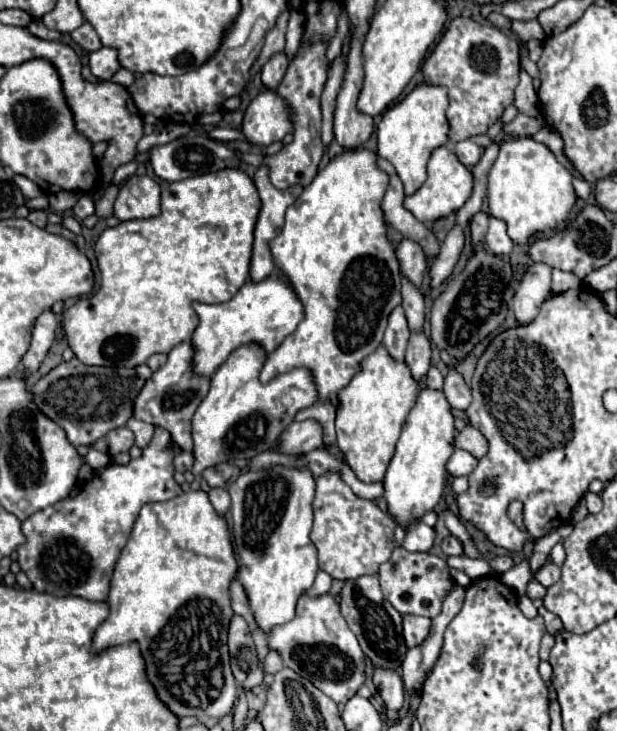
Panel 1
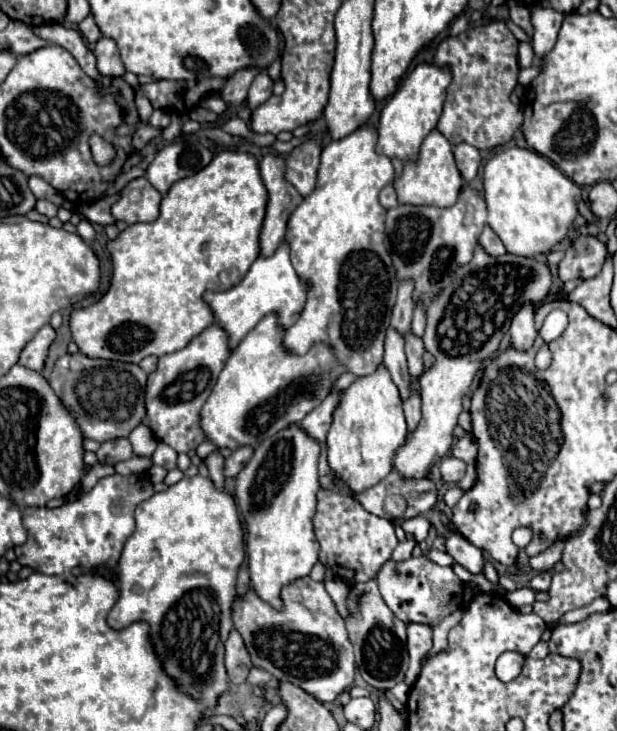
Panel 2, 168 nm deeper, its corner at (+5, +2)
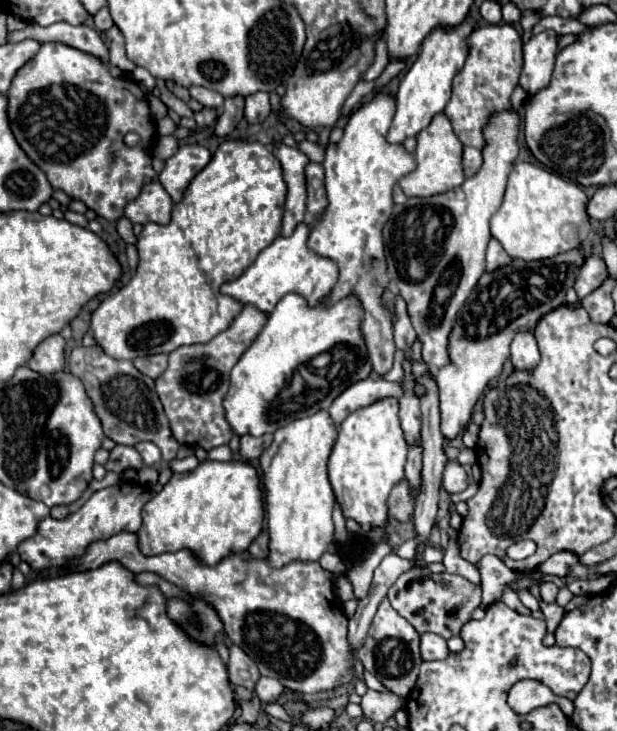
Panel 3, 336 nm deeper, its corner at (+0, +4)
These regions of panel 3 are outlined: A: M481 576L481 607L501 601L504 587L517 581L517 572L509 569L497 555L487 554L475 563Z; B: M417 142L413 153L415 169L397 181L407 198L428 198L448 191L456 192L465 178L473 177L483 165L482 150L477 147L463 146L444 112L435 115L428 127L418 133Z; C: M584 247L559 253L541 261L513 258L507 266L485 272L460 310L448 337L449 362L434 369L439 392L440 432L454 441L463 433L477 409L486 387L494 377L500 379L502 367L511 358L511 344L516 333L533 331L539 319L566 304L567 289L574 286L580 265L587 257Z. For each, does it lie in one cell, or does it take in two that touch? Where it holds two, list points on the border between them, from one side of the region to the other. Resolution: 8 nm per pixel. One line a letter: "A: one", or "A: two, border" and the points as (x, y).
A: one
B: two, border (463, 146), (461, 164), (465, 177)
C: one

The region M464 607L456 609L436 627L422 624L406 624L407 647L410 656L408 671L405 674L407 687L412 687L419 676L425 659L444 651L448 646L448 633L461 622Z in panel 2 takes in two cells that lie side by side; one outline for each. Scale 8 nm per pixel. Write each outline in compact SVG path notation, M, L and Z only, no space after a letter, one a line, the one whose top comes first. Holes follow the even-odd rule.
M464 607L456 609L449 617L446 617L444 621L441 621L439 625L432 628L433 648L431 648L431 651L426 655L425 659L429 659L429 657L432 657L435 653L440 653L440 651L446 649L448 646L448 633L451 628L461 622L463 614Z
M406 624L406 636L410 662L404 681L407 687L412 687L419 676L426 655L433 648L432 628L422 624Z

